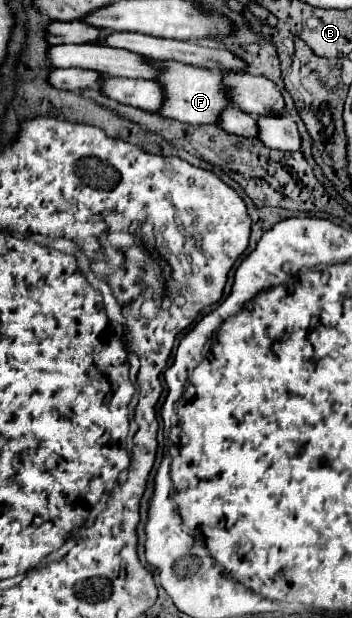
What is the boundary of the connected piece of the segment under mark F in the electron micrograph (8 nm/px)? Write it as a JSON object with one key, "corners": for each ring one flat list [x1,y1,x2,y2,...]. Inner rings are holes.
{"corners":[[153,60,153,64,163,68,159,82,163,84,163,88,167,92,167,102,159,112,161,116,175,118,175,120,181,120,187,124,219,126,219,114,223,108,229,106,229,96,225,96,225,92,221,92,221,72,187,66,187,64,175,62,175,60,167,60,167,62]]}

